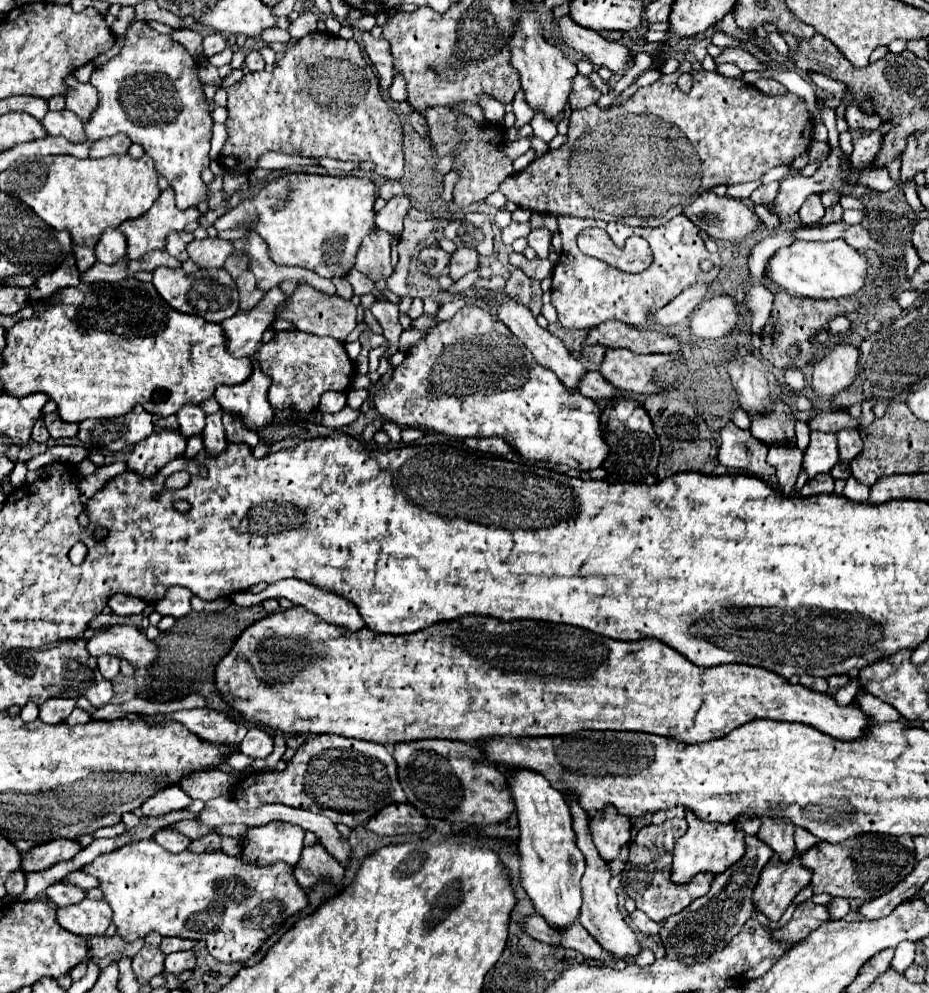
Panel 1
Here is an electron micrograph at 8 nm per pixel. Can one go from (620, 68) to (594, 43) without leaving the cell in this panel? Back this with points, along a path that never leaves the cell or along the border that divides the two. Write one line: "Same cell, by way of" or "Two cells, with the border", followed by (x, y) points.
Same cell, by way of (607, 53)

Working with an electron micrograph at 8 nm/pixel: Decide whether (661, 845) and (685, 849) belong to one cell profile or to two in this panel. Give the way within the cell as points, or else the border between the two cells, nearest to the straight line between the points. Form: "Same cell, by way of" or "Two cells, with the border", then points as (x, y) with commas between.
Two cells, with the border (685, 818), (688, 825), (687, 832), (676, 842), (673, 849), (672, 882), (677, 885), (686, 885), (698, 874), (710, 873), (713, 874), (713, 877)

